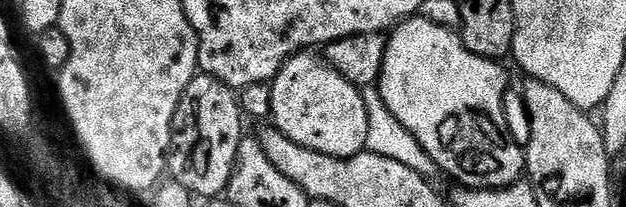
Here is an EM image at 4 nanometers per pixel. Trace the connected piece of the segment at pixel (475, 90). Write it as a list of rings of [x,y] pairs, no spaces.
[[[412,18],[404,20],[387,36],[385,62],[379,75],[377,87],[381,98],[385,100],[385,106],[389,106],[389,110],[393,110],[393,118],[397,118],[397,122],[401,122],[401,126],[405,126],[405,130],[409,130],[409,134],[413,134],[413,138],[417,138],[417,142],[421,142],[425,154],[429,154],[429,158],[433,158],[436,169],[440,173],[448,172],[456,180],[454,183],[464,188],[507,188],[524,175],[525,148],[520,141],[518,144],[511,137],[511,132],[507,129],[507,112],[503,109],[503,91],[507,88],[507,72],[503,67],[502,63],[486,60],[477,54],[473,54],[464,46],[463,41],[459,39],[455,32],[445,30],[441,26],[433,26],[433,22],[422,18]]]

